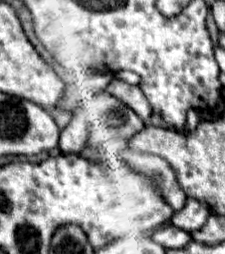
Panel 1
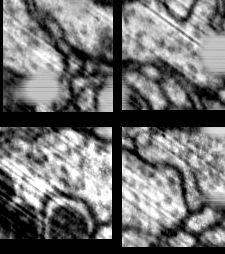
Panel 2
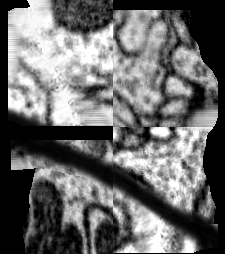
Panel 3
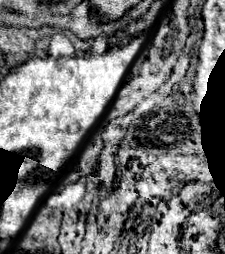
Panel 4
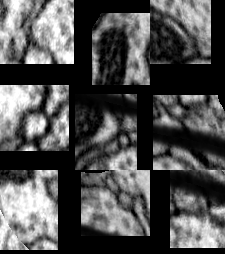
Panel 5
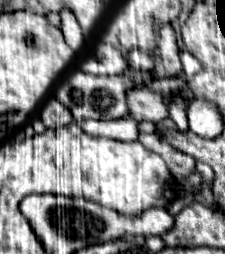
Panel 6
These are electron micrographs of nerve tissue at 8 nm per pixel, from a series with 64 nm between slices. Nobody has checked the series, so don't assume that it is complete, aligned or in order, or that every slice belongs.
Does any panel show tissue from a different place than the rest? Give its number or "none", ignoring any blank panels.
4

